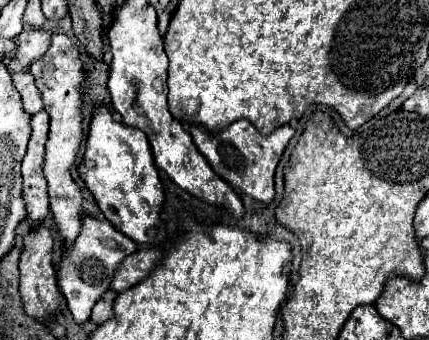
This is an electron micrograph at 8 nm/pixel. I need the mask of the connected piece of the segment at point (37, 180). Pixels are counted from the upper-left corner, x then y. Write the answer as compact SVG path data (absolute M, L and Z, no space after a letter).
M45 110L37 112L31 118L31 140L27 154L21 162L23 170L23 198L27 204L27 218L37 224L45 220L49 214L49 196L47 196L47 180L43 176L43 154L45 154L45 140L49 134L49 116Z

